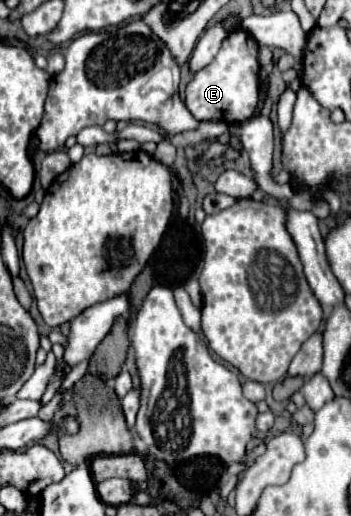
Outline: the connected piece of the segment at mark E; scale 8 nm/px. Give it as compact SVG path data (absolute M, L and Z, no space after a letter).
M238 29L230 33L216 59L198 71L186 87L186 107L198 121L224 121L224 123L242 123L256 115L256 107L260 101L258 93L258 43L246 31Z

